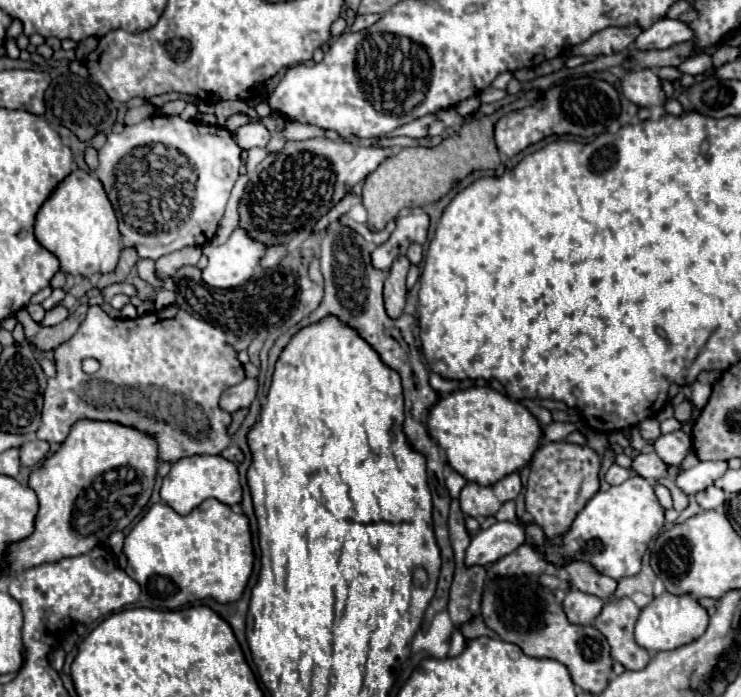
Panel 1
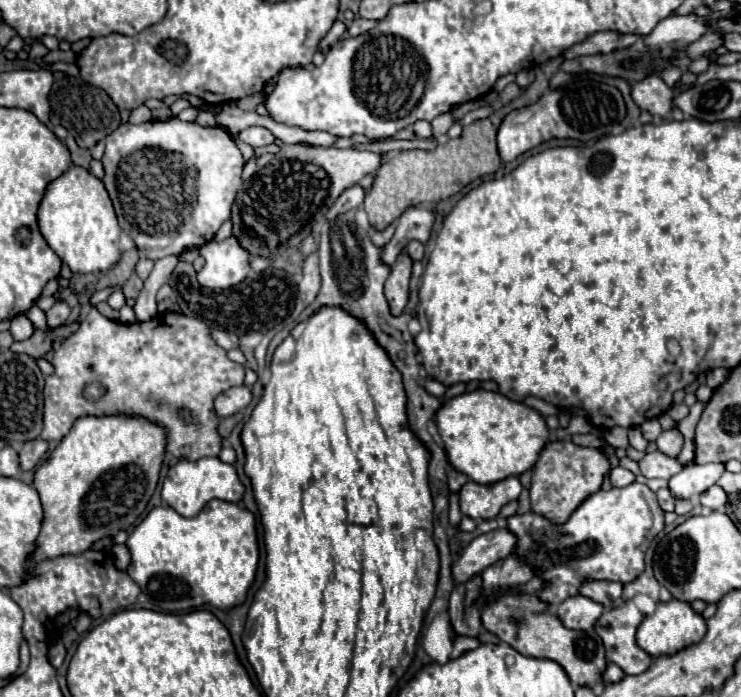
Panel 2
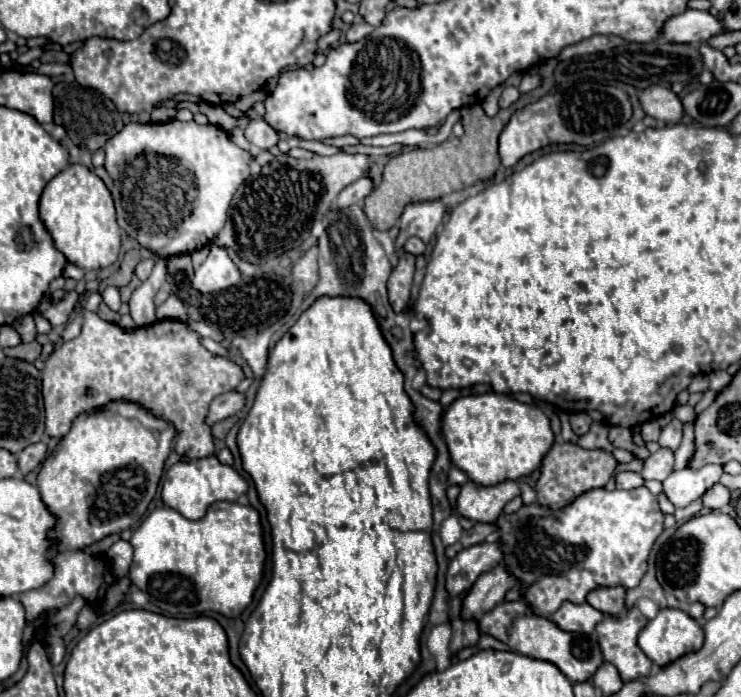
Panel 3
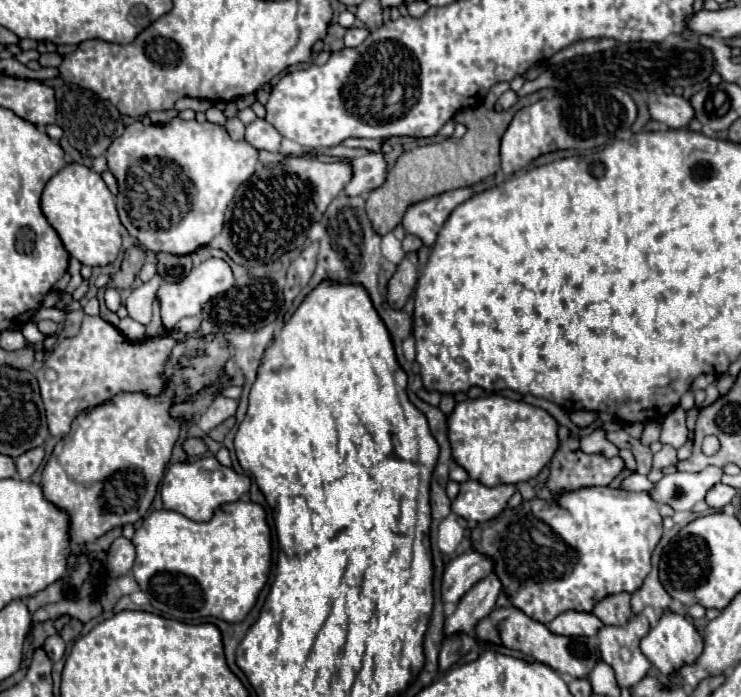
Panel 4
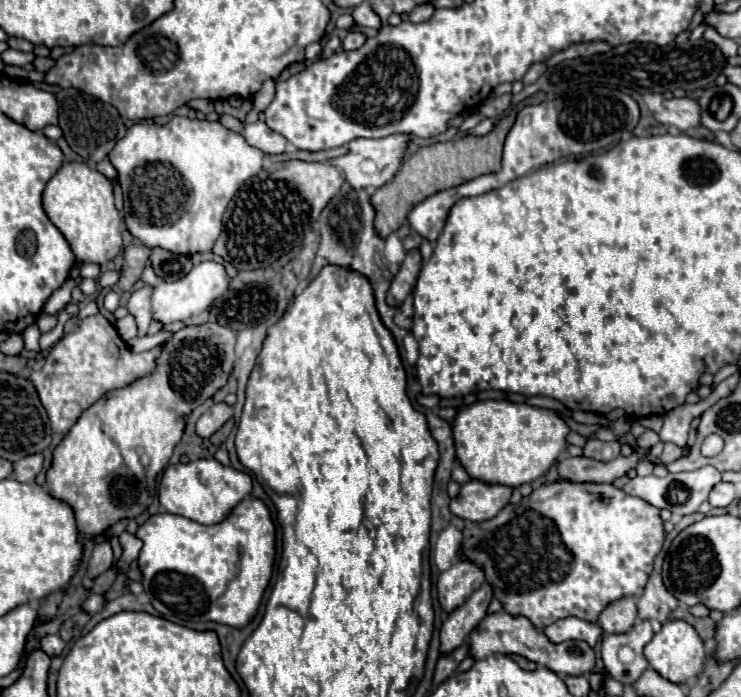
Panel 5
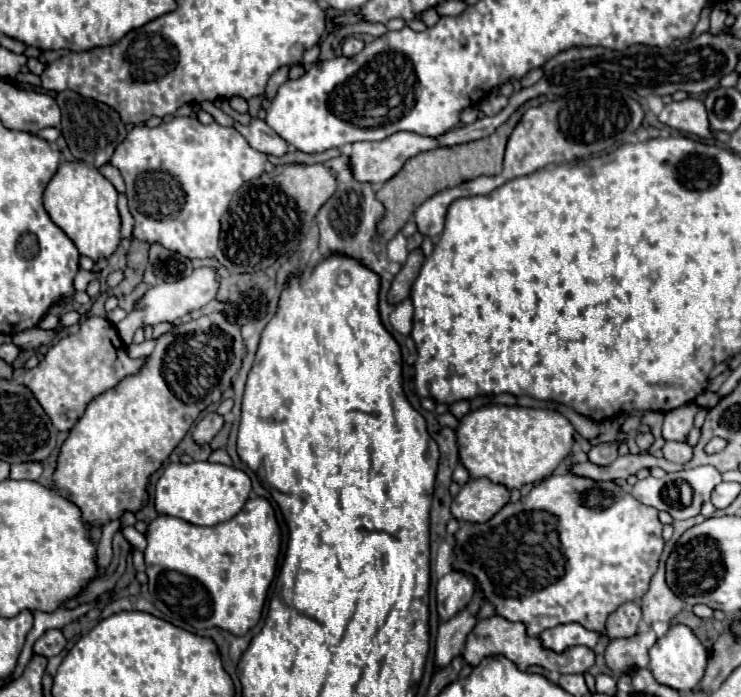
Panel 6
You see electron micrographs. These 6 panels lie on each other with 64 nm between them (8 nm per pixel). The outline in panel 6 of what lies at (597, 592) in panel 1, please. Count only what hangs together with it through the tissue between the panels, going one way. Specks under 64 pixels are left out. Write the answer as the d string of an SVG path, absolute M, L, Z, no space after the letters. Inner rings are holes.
M624 602L616 612L612 612L606 620L606 636L608 638L630 638L638 632L642 620L642 612L638 602Z

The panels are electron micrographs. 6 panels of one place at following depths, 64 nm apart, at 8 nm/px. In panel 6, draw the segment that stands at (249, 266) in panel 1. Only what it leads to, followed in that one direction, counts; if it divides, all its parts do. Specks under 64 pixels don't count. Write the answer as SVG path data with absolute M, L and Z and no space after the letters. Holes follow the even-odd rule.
M210 266L196 268L188 278L176 280L172 284L162 282L158 286L152 286L144 294L144 308L142 310L132 310L124 320L120 320L116 324L116 330L118 330L120 338L124 340L124 344L130 344L136 328L140 328L140 326L156 326L160 322L174 322L174 320L178 320L178 318L182 318L182 316L186 316L186 314L190 314L194 310L200 310L202 306L206 306L216 296L218 288L220 288L220 276Z

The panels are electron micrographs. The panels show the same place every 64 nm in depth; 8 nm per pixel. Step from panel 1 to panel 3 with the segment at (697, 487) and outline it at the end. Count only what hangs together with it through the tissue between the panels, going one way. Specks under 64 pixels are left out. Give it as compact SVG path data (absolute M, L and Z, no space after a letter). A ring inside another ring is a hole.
M706 464L704 468L698 470L694 468L678 470L664 480L664 492L676 508L684 508L690 502L702 498L704 492L720 480L722 472L724 470L720 464Z

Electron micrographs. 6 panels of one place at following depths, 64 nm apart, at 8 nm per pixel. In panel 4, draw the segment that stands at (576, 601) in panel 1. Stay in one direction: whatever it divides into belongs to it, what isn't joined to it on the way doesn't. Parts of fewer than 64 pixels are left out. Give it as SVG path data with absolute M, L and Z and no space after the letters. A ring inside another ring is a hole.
M562 612L548 624L554 634L560 636L594 636L602 628L602 620L594 612Z

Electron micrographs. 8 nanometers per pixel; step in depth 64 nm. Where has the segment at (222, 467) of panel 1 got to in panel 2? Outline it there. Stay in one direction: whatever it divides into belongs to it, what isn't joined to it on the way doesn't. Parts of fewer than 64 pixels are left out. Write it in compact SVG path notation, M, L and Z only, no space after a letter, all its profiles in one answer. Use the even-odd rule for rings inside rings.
M200 458L200 460L178 460L170 470L162 484L162 500L174 508L182 516L196 516L202 506L212 500L226 500L238 502L244 494L244 486L236 474L232 464L222 462L220 458Z

